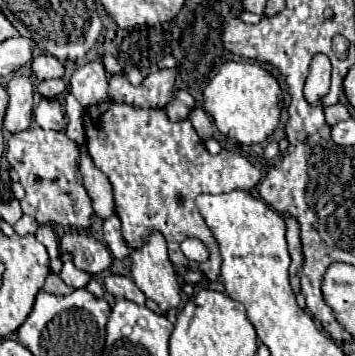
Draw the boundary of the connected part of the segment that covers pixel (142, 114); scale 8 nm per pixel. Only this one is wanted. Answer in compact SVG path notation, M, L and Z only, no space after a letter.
M113 99L101 101L97 105L89 105L85 109L85 139L87 139L87 151L91 159L109 177L113 185L115 211L117 211L117 217L121 219L121 231L123 231L123 239L127 241L127 245L131 249L139 249L151 233L159 231L167 241L171 263L175 267L187 269L193 263L181 253L179 245L191 235L209 235L211 257L209 257L209 269L205 271L209 271L211 281L217 279L219 267L223 261L219 253L219 243L213 237L211 229L207 227L207 223L203 221L195 205L195 197L201 193L231 193L235 189L253 191L261 181L261 171L253 167L243 155L227 151L227 149L223 149L219 155L209 155L207 149L203 147L203 141L197 137L195 129L191 127L187 119L171 123L165 109L141 109L141 107L125 105Z

